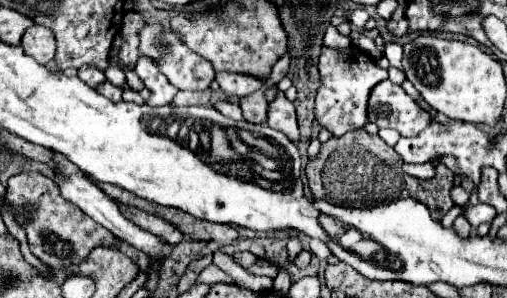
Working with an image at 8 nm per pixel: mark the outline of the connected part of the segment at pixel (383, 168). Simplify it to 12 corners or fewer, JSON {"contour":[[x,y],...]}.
{"contour":[[379,135],[331,137],[307,163],[315,199],[413,197],[439,221],[453,173],[415,179]]}

